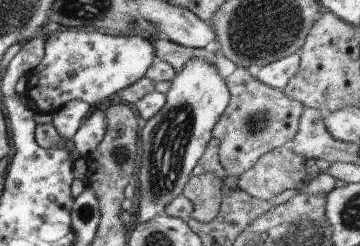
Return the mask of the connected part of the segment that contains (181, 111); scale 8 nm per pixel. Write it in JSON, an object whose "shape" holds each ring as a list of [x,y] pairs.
{"shape":[[[200,58],[184,63],[184,67],[171,77],[170,87],[164,95],[163,107],[141,129],[143,154],[134,182],[140,189],[139,206],[134,211],[134,218],[137,216],[139,222],[164,214],[166,205],[182,195],[195,165],[212,139],[214,126],[230,103],[230,92],[218,67]]]}

